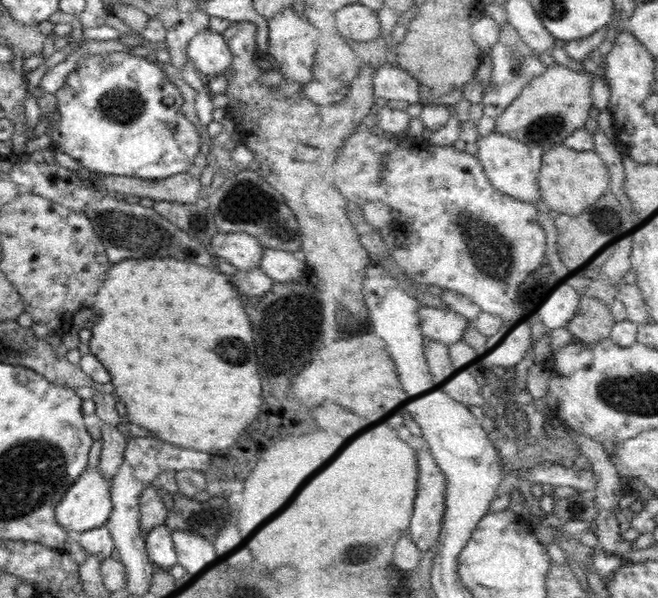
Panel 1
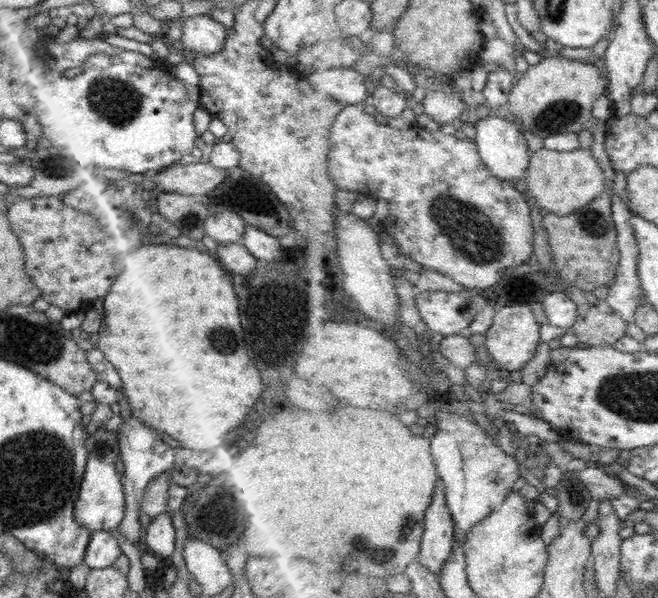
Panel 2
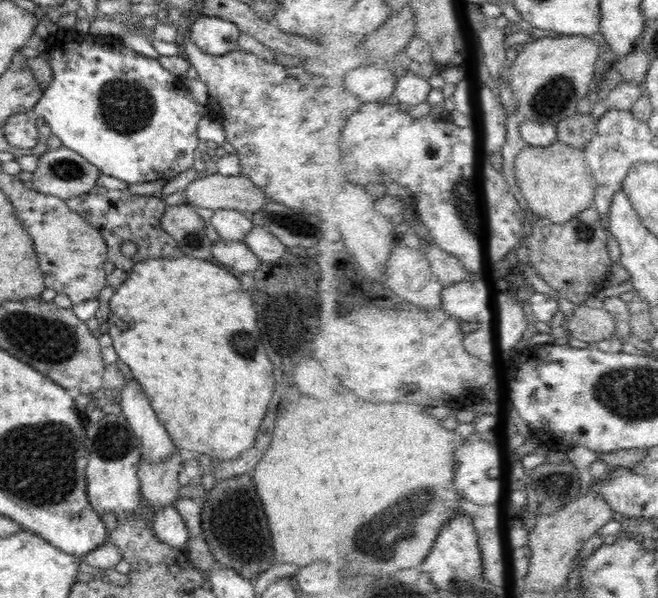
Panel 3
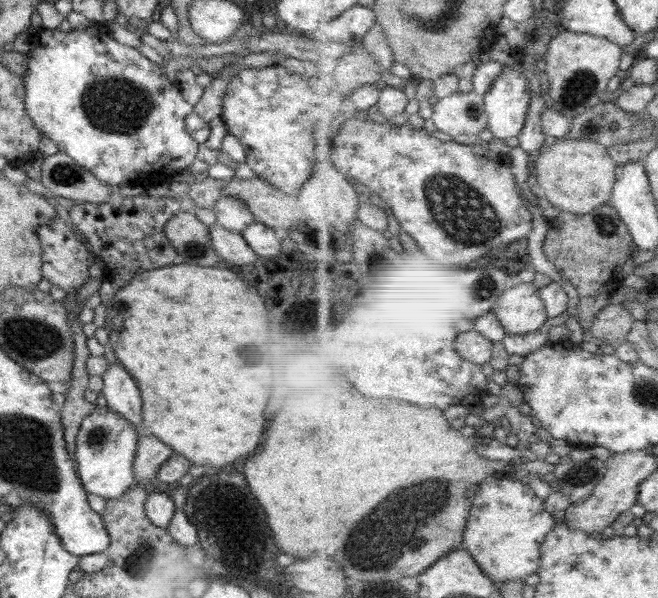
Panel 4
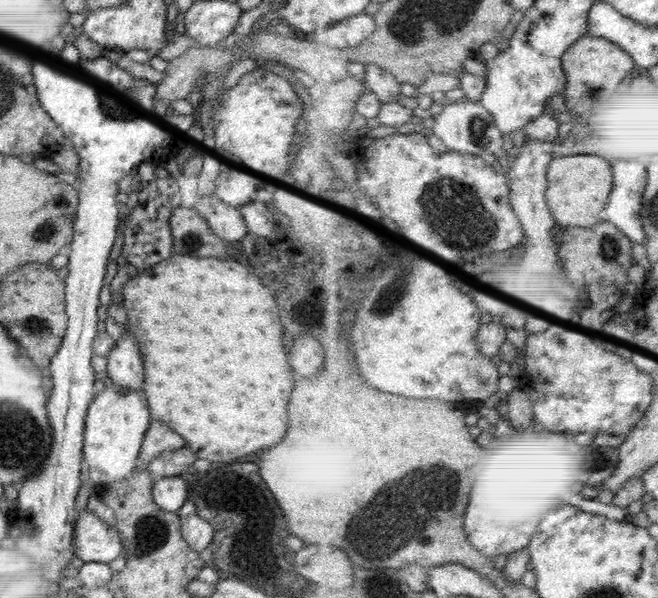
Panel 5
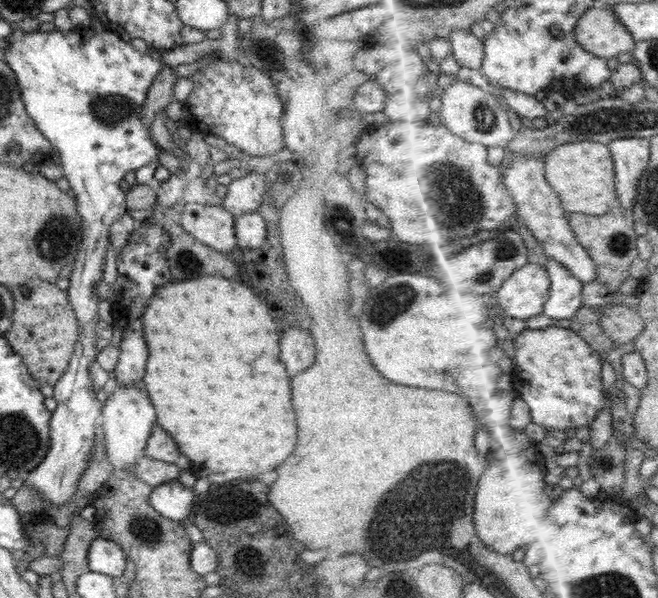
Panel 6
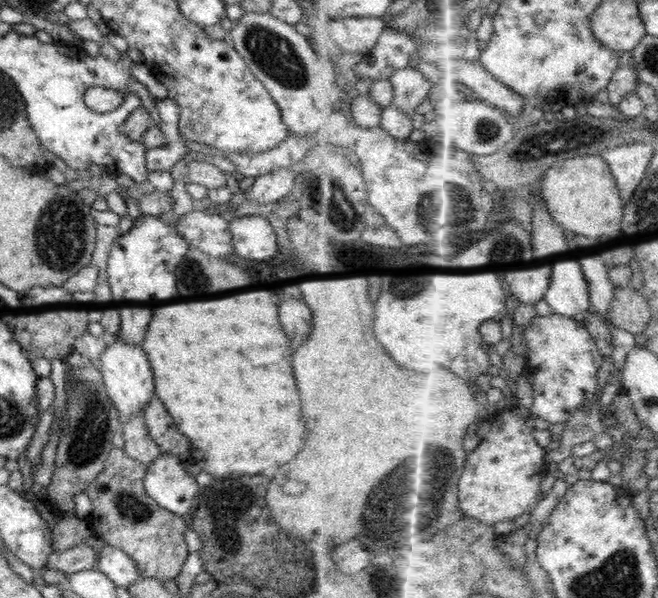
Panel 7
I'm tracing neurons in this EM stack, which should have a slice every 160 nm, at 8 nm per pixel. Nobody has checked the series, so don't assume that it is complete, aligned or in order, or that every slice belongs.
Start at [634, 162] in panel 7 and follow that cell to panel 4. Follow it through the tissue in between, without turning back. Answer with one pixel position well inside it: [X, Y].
[633, 197]

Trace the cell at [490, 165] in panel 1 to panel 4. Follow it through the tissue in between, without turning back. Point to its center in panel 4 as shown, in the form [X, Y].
[507, 103]

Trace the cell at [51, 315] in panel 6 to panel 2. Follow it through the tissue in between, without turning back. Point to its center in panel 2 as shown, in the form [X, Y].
[18, 334]

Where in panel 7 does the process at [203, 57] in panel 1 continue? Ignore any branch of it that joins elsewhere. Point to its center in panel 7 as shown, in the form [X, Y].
[199, 4]

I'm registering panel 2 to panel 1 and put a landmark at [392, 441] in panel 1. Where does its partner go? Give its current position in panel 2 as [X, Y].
[399, 447]

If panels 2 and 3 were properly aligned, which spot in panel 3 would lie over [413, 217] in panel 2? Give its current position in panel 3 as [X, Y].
[436, 210]

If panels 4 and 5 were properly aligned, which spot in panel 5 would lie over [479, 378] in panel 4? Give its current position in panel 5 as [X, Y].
[483, 377]

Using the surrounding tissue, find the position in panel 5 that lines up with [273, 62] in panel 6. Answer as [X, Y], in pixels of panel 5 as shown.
[275, 61]

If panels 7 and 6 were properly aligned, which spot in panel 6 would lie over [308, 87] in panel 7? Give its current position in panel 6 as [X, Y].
[305, 79]

